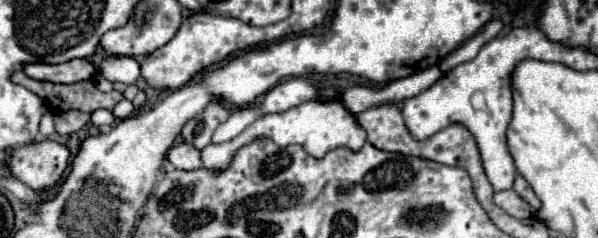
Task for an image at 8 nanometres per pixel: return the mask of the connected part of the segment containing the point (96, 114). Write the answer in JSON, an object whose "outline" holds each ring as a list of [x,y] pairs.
{"outline":[[[97,109],[97,111],[93,111],[93,115],[91,115],[91,123],[97,125],[97,127],[113,125],[113,121],[115,121],[115,117],[113,117],[113,113],[107,111],[107,109]]]}

